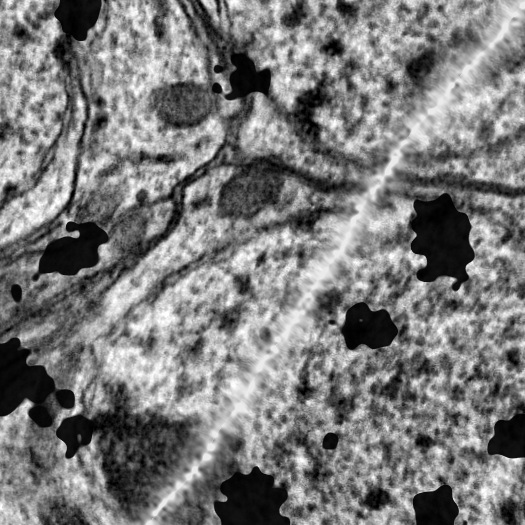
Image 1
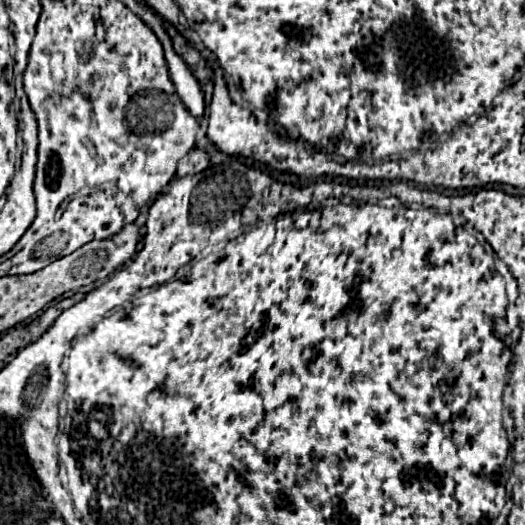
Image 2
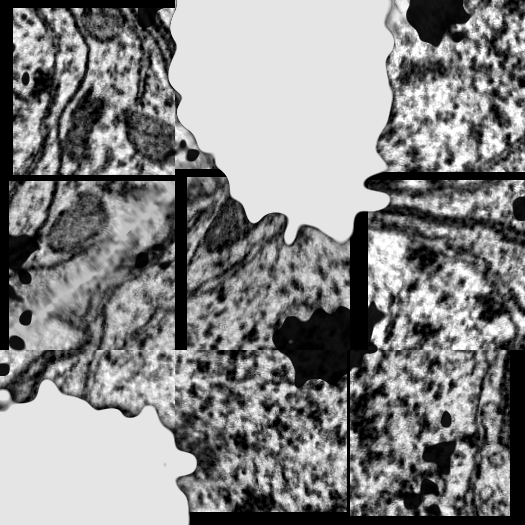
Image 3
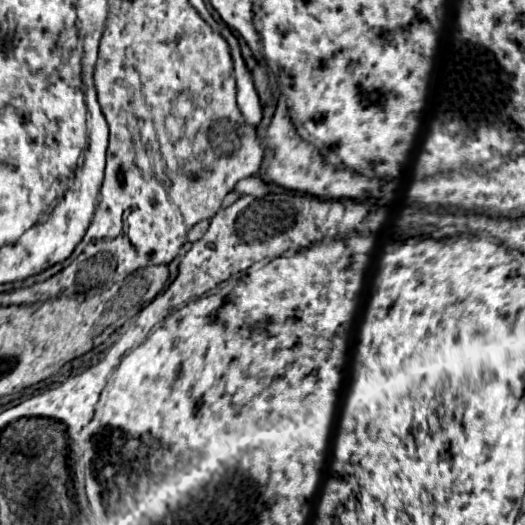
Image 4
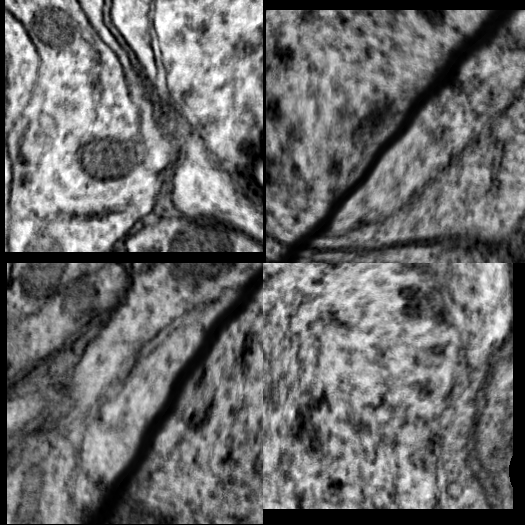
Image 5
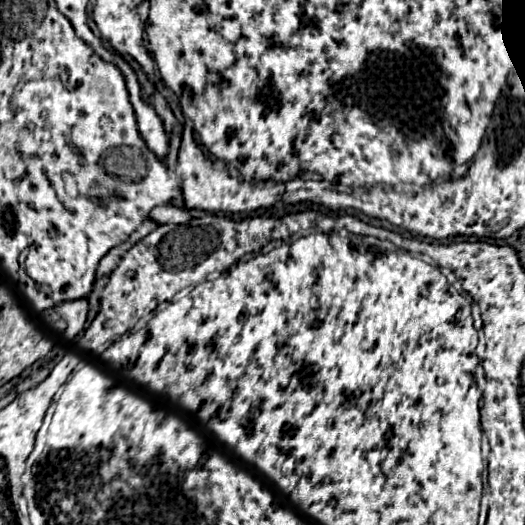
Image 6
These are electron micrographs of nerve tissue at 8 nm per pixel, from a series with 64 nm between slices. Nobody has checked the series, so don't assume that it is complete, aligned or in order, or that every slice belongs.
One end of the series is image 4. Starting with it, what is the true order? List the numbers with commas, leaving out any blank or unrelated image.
4, 6, 2, 1, 5, 3

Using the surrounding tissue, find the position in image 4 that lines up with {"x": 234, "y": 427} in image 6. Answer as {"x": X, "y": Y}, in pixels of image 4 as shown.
{"x": 325, "y": 388}

